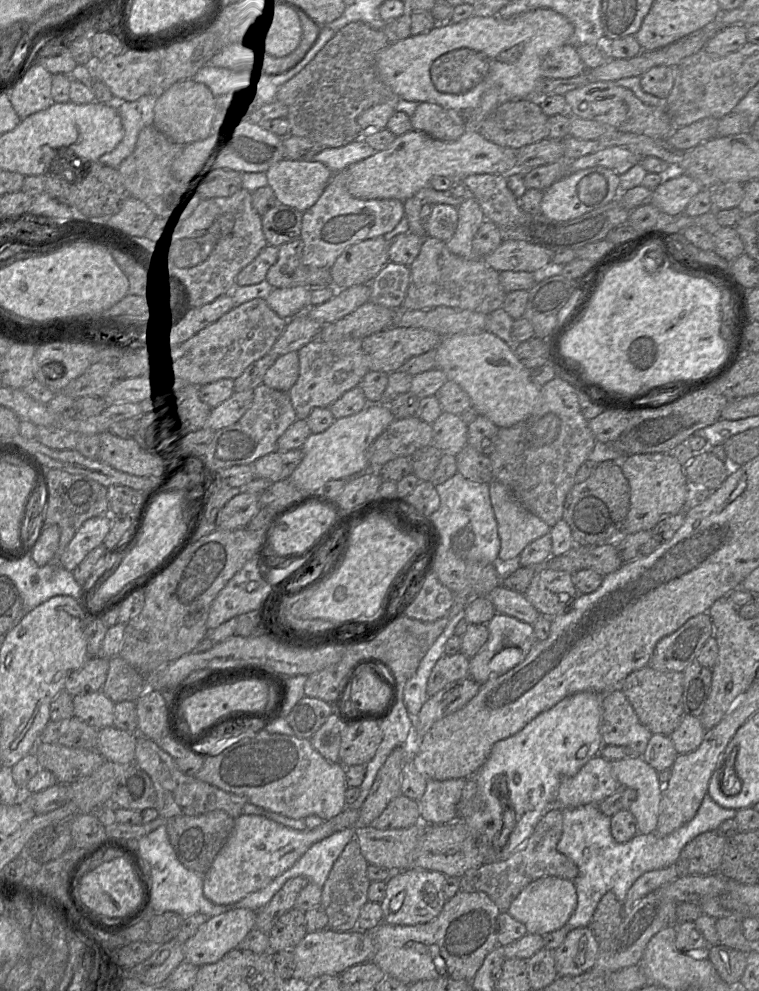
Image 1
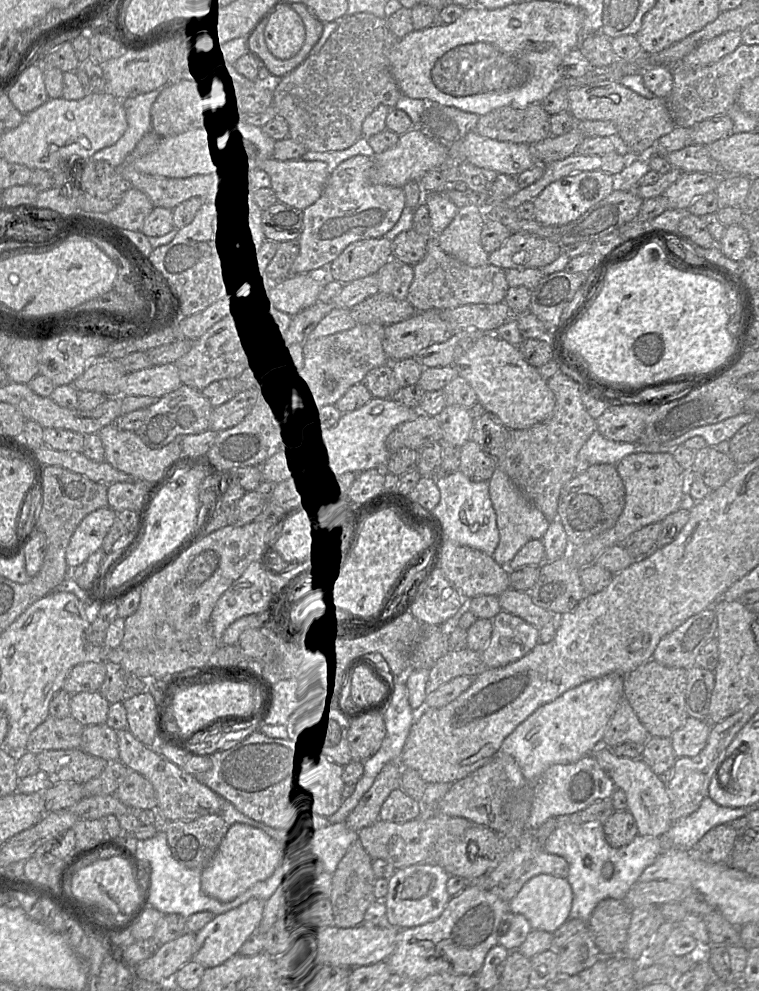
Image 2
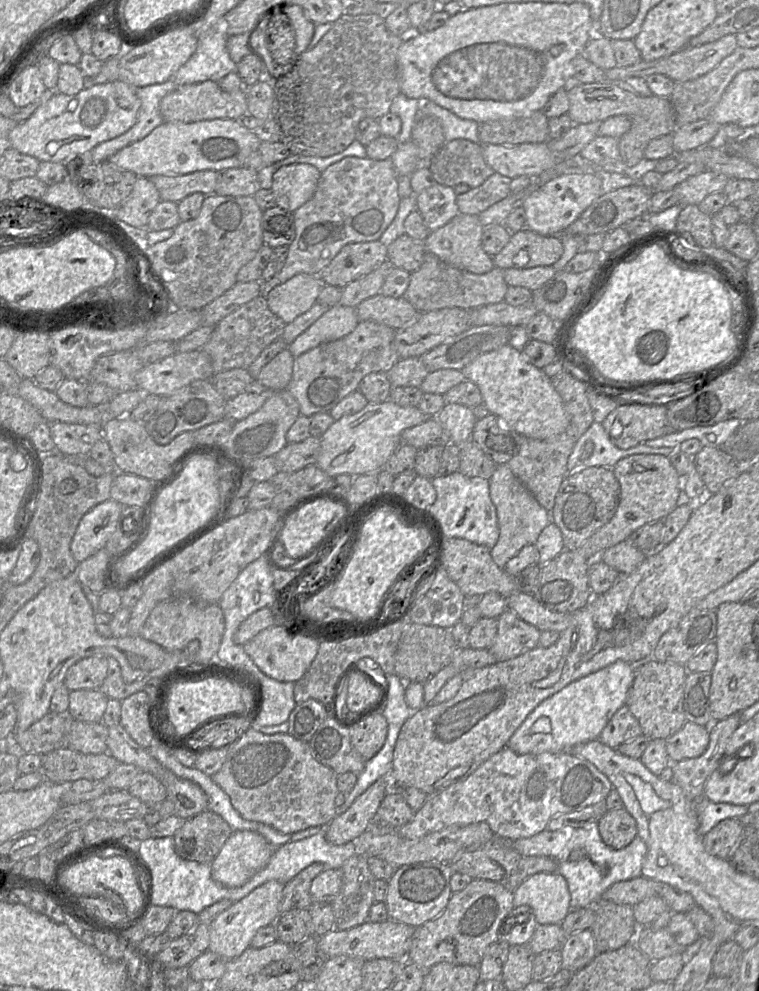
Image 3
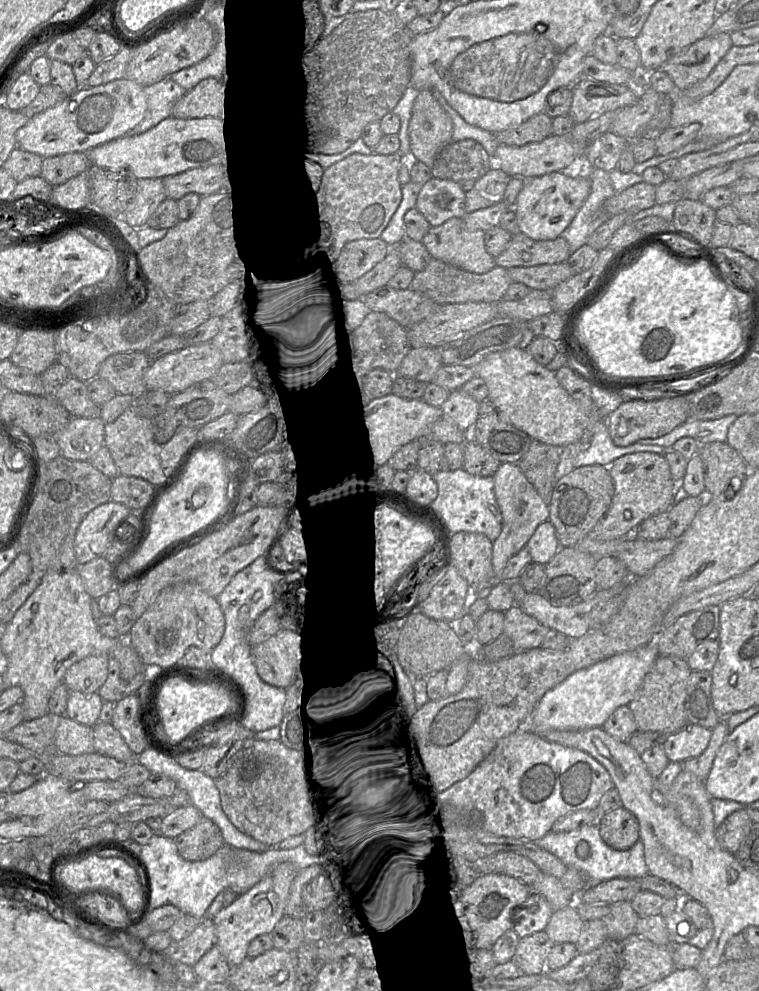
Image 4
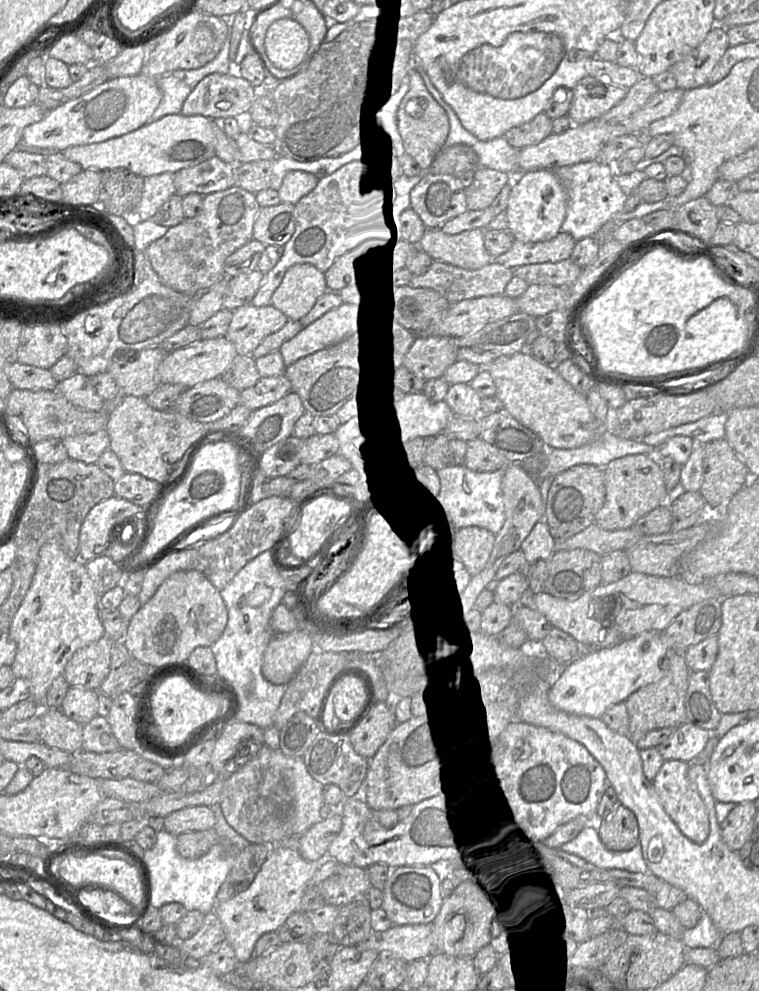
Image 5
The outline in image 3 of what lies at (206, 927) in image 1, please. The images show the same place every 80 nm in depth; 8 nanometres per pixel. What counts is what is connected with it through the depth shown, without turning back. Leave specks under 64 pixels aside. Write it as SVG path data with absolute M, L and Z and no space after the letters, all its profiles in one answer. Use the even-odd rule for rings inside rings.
M275 880L268 881L221 912L209 925L208 950L226 961L240 956L250 947L251 940L260 928L273 925L280 917L279 906L284 885Z

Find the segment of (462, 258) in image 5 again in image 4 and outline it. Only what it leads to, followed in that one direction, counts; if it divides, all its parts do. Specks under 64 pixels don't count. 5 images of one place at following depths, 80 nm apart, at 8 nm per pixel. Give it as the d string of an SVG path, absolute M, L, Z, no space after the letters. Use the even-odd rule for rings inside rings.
M462 218L430 227L422 243L432 258L465 271L483 274L496 266L484 242L485 231L469 230Z

